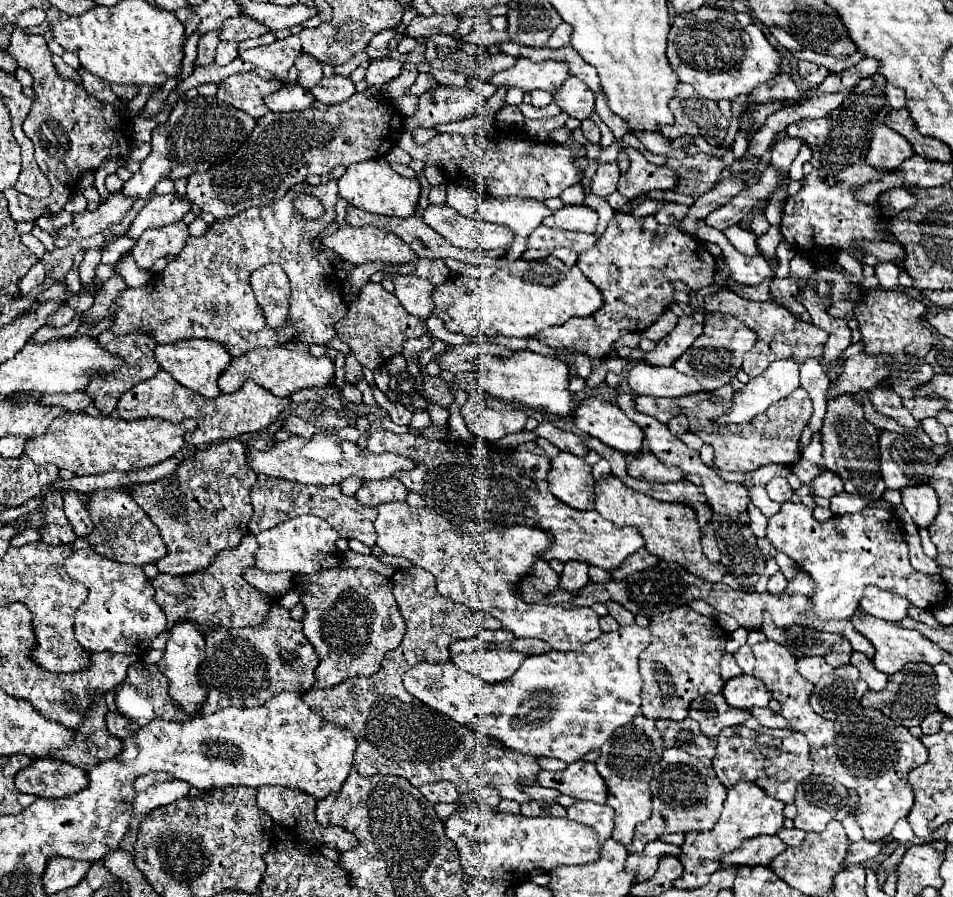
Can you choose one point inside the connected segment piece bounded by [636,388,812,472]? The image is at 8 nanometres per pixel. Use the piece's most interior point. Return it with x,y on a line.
774,436

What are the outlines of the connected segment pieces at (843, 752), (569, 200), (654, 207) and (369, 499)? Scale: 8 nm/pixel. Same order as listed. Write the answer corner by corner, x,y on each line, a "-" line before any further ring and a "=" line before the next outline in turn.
764,640
754,648
756,666
754,676
760,678
772,692
772,698
780,702
780,714
790,722
794,732
808,738
810,758
814,762
814,774
824,774
838,780
848,790
860,794
860,826
866,840
878,840
888,836
894,824
908,816
914,794
908,786
908,772
926,762
928,752
920,738
916,738
906,726
894,724
888,716
874,708
858,706
852,716
844,720
826,720
810,706
812,684
796,670
796,658
778,642
=
576,184
576,186
570,186
568,190
564,190
560,194
560,200
564,204
584,204
584,192
582,192
582,186
=
646,200
640,206
636,206
632,210
632,214
636,214
636,216
648,216
648,214
658,212
662,206
666,206
666,200
=
394,476
380,482
364,482
356,492
356,500
364,506
380,506
392,500
406,500
406,496
406,486

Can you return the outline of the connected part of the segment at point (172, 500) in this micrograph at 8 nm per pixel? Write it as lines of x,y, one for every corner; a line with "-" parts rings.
226,440
184,460
176,474
168,478
132,486
134,500
158,526
168,546
168,554
156,562
160,572
182,576
204,570
218,552
236,548
250,532
248,522
254,514
250,490
256,484
256,474
252,474
244,450
242,442

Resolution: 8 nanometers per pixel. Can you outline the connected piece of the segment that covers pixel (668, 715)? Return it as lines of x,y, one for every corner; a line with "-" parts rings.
678,606
668,614
656,614
656,618
650,618
648,630
652,642
640,654
640,674
644,678
640,710
646,718
654,720
684,720
692,700
706,692
722,692
720,658
726,652
728,634
714,618
698,614
690,606

